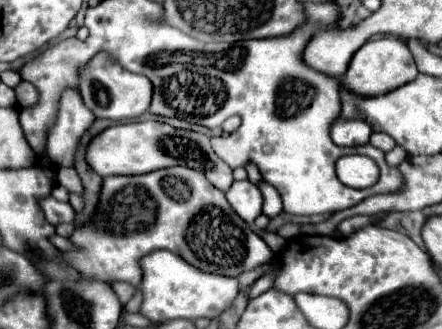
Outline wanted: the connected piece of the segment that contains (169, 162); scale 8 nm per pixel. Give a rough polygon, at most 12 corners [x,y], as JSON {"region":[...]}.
{"region":[[116,124],[86,160],[104,178],[186,166],[222,192],[232,168],[206,134]]}

